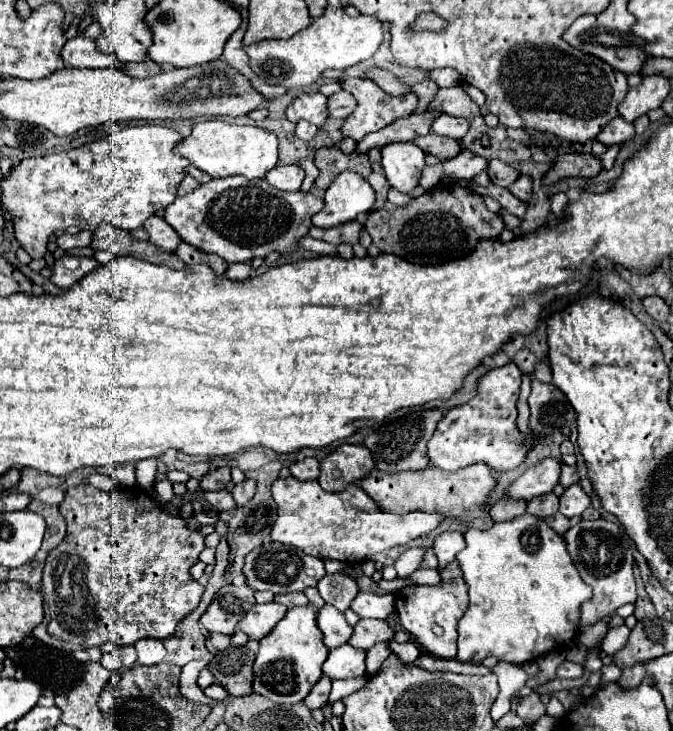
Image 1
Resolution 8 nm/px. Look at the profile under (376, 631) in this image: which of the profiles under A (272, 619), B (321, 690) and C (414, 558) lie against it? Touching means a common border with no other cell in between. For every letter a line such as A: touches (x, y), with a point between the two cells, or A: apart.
A: apart
B: apart
C: apart

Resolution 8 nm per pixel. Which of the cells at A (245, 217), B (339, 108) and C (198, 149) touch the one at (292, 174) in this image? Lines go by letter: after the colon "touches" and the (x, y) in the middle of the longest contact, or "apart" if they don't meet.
A: touches (279, 188)
B: apart
C: touches (269, 170)

